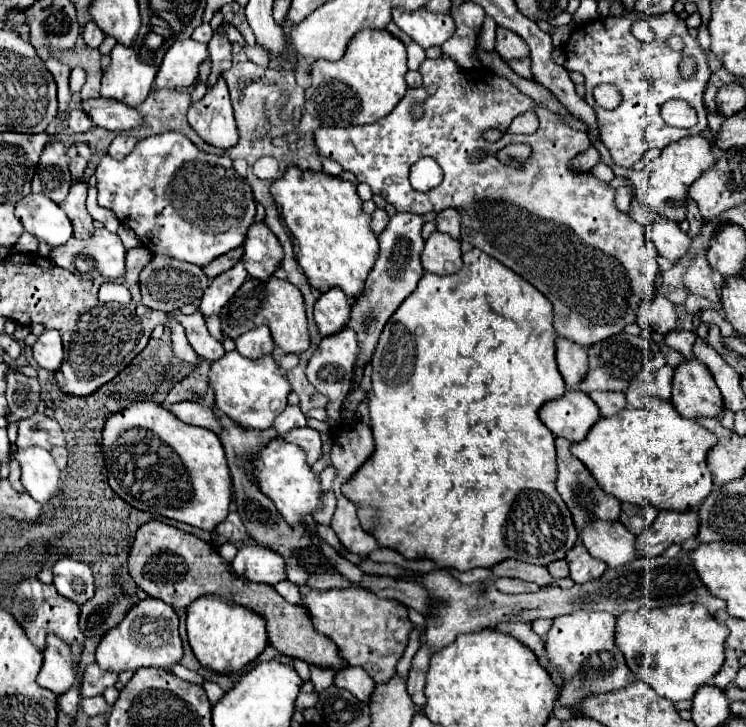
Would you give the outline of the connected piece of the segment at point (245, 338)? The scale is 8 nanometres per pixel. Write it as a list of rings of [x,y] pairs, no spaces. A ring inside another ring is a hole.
[[[260,326],[260,328],[254,328],[246,334],[242,334],[240,338],[236,338],[236,348],[246,358],[258,360],[258,358],[274,352],[274,342],[272,342],[270,330],[266,326]]]

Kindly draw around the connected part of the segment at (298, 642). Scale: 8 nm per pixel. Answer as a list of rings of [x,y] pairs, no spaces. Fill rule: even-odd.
[[[158,520],[146,522],[136,532],[136,538],[128,556],[128,572],[138,588],[142,588],[152,598],[164,600],[174,608],[186,608],[196,598],[206,594],[214,594],[228,602],[246,606],[252,612],[258,612],[266,620],[270,644],[282,654],[306,660],[308,664],[316,664],[316,666],[338,668],[342,664],[336,644],[324,634],[318,634],[314,630],[308,610],[304,606],[294,606],[286,602],[274,590],[274,586],[256,584],[256,582],[252,584],[244,578],[236,578],[232,572],[228,572],[228,562],[208,542],[196,538],[194,534],[188,534],[184,530],[178,530]]]

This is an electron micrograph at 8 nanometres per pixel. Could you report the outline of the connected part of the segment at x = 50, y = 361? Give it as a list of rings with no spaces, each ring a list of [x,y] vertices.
[[[44,330],[38,336],[36,344],[32,346],[32,354],[34,354],[34,360],[38,362],[40,368],[58,370],[62,364],[62,358],[64,358],[62,338],[60,338],[58,330]]]

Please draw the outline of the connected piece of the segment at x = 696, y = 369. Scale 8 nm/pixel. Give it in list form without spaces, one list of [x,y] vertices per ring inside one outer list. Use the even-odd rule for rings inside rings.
[[[694,358],[674,368],[672,404],[684,418],[722,418],[722,394],[704,362]]]

